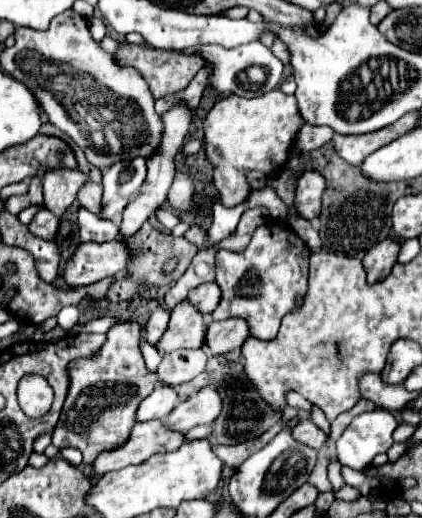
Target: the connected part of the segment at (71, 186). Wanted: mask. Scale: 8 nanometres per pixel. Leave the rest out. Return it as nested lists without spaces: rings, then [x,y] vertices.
[[[56,167],[48,169],[42,175],[44,185],[44,205],[48,211],[52,211],[56,217],[60,217],[76,199],[78,187],[86,183],[86,175],[80,169],[66,169]]]

